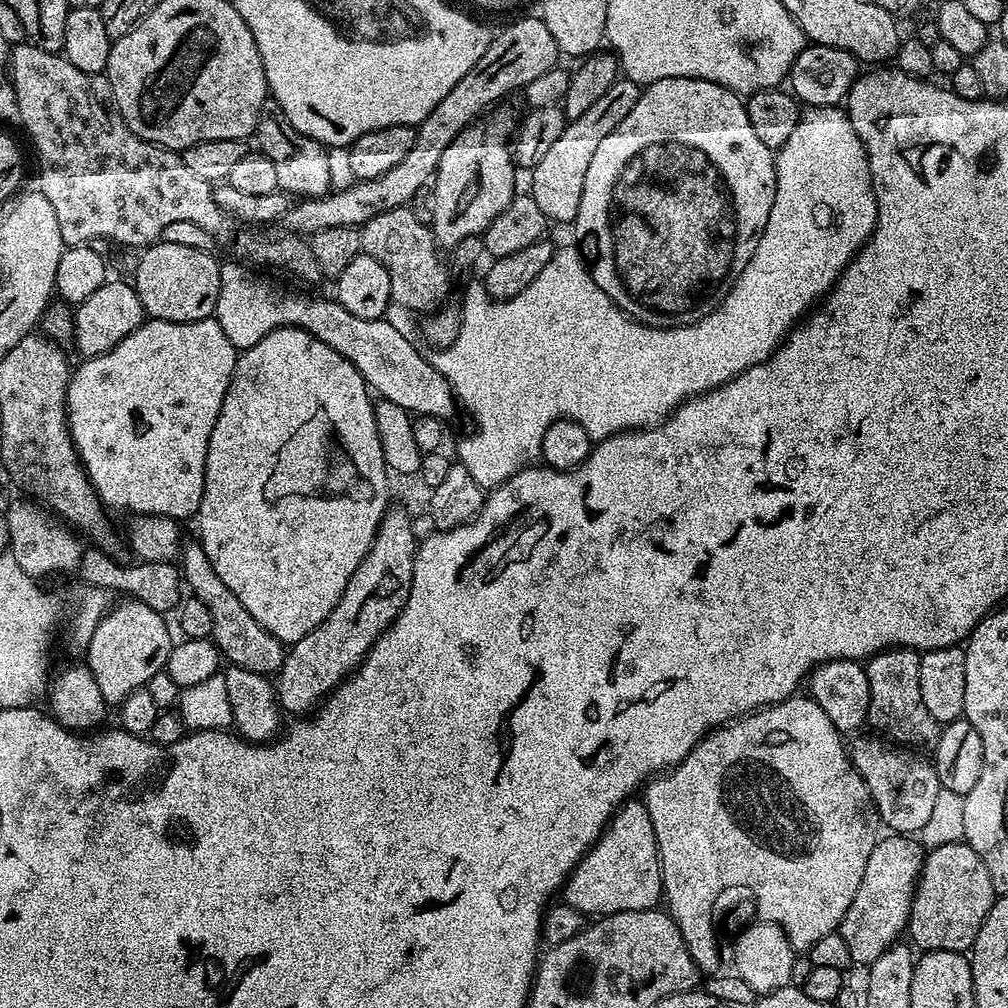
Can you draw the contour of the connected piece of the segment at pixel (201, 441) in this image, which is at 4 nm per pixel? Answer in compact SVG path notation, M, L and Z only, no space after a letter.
M215 318L190 322L189 324L175 324L165 320L149 319L147 322L135 328L129 336L122 338L118 346L114 346L109 352L101 356L93 356L85 359L84 364L75 365L68 382L68 402L66 411L68 413L68 432L72 435L72 444L76 448L76 454L80 463L84 465L89 481L96 489L97 497L101 505L112 508L125 508L128 514L139 514L141 516L180 516L195 517L200 510L202 494L204 493L204 471L206 470L206 454L210 434L214 430L214 422L222 410L222 402L226 398L226 390L232 381L232 372L236 368L238 350L222 334L222 326Z

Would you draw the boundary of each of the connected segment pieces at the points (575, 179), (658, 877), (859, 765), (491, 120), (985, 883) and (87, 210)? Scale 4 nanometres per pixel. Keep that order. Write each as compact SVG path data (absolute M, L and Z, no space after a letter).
M617 79L616 84L610 86L610 90L606 90L606 94L602 94L602 98L598 98L598 102L594 102L594 106L590 106L590 110L586 110L586 114L582 114L577 120L565 123L564 132L558 138L558 142L554 142L554 146L550 146L550 151L542 157L542 162L538 162L535 168L531 169L530 195L534 198L534 202L538 202L538 207L541 208L542 214L548 221L556 223L557 220L560 224L568 225L575 221L578 205L582 203L582 186L586 182L586 169L594 159L594 153L598 151L598 146L606 138L606 134L613 132L622 122L622 118L626 118L626 114L630 114L630 110L634 110L634 102L638 102L641 91L641 85L635 84L633 80Z
M629 798L616 809L604 833L584 853L576 868L565 880L562 889L563 903L574 906L574 910L583 912L585 917L599 918L613 916L615 912L646 912L655 909L661 903L663 895L660 855L658 842L654 838L654 822L650 822L650 810L646 810L643 799Z
M860 734L850 744L852 764L872 795L876 804L876 815L889 824L896 834L916 834L933 813L934 800L941 787L936 773L936 765L931 759L923 760L923 755L901 745L893 744L876 734Z
M493 111L471 124L442 153L442 162L430 185L432 192L432 220L430 227L441 249L451 250L471 236L478 236L510 206L518 194L514 148L510 141L514 136L514 120L504 112Z
M963 842L938 846L925 855L908 915L907 935L921 953L950 950L967 953L986 922L993 902L997 898L996 887L986 870L986 862L978 858L975 850Z
M31 42L13 47L10 71L13 80L10 86L16 95L16 116L24 123L40 159L38 191L49 200L50 206L54 206L65 245L95 241L97 232L100 236L109 236L116 244L143 250L157 243L171 224L193 224L204 232L220 232L230 224L229 217L224 215L218 202L214 202L213 185L206 178L193 174L179 151L151 144L129 130L128 123L112 102L112 87L107 75L86 74L63 54L35 48Z

